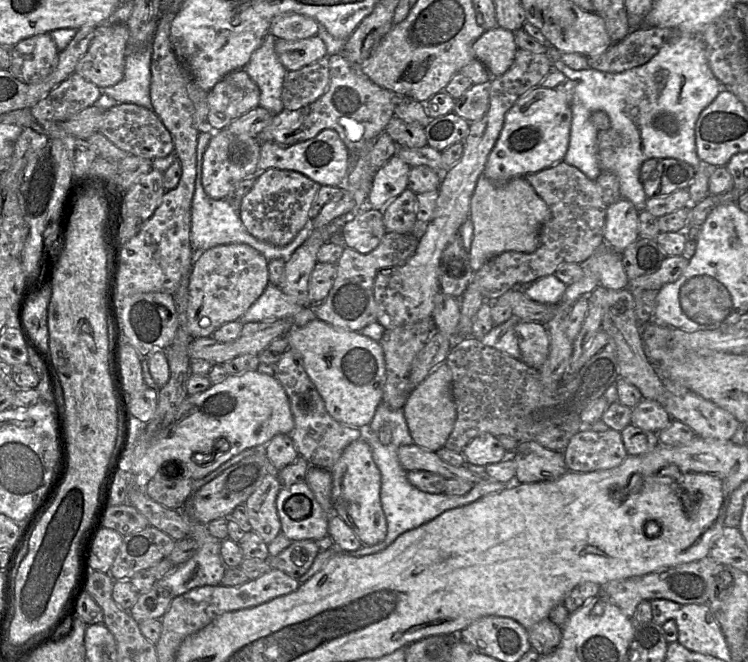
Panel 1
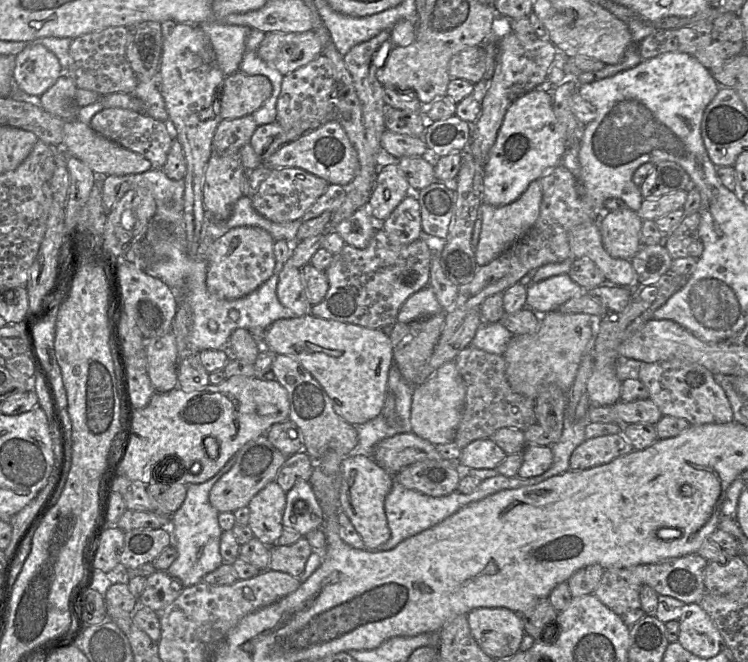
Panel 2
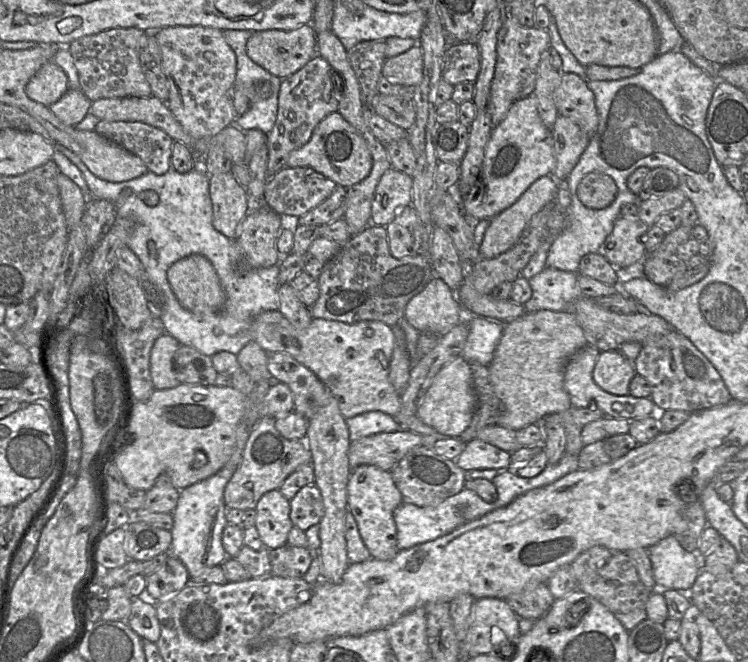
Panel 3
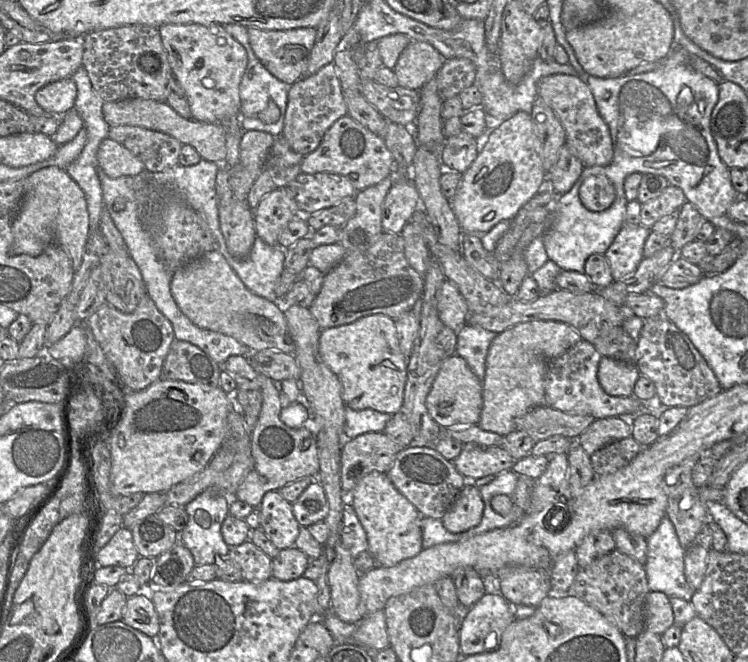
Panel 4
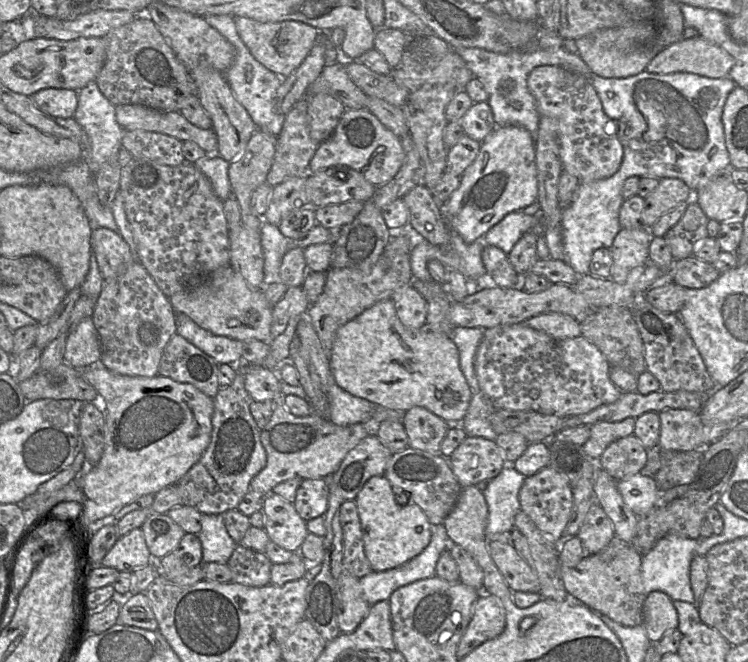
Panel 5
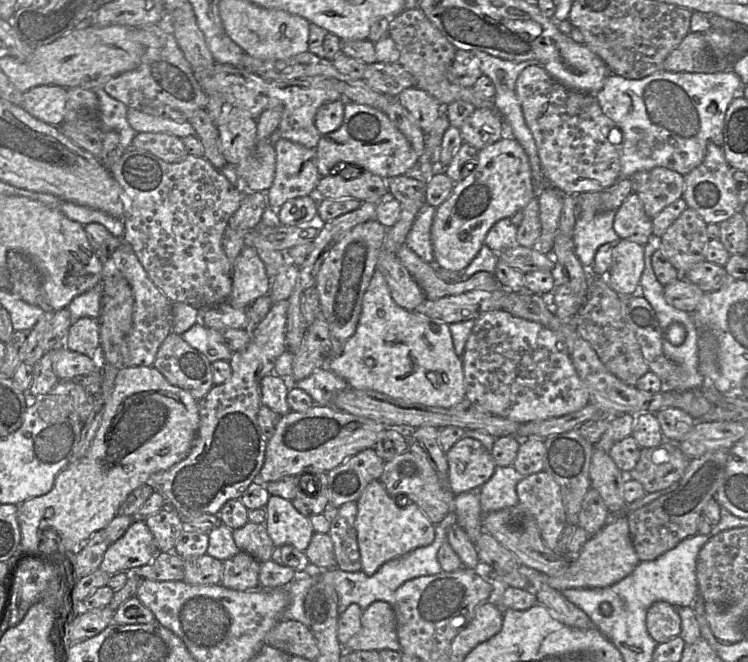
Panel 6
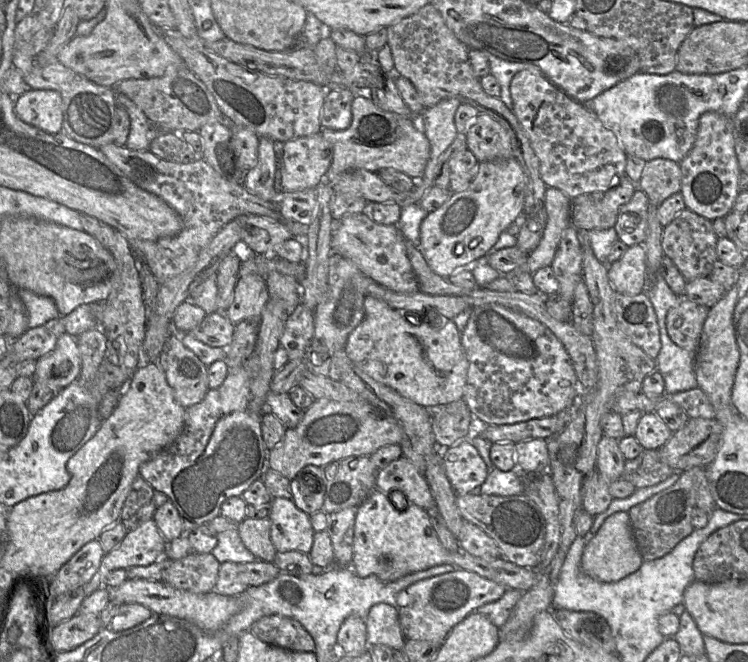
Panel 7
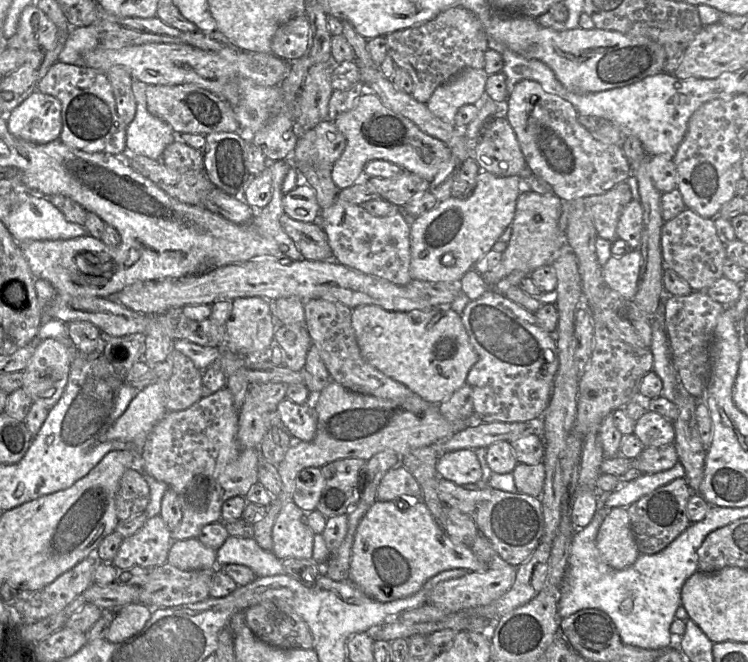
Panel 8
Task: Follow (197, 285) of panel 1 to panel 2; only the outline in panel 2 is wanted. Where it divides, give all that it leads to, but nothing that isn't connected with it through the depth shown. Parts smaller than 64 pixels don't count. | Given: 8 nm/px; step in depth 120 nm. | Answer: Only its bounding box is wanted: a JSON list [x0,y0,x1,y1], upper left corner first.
[206,227,277,300]

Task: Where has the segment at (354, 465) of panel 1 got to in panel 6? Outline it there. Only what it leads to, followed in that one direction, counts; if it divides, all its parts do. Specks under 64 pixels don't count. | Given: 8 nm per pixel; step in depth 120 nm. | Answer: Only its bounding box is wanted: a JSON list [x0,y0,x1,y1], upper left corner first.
[356,479,435,576]

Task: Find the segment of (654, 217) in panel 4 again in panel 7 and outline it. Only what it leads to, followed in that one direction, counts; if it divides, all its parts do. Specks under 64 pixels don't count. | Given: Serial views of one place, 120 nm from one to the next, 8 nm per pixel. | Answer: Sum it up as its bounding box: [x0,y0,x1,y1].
[638,158,681,207]

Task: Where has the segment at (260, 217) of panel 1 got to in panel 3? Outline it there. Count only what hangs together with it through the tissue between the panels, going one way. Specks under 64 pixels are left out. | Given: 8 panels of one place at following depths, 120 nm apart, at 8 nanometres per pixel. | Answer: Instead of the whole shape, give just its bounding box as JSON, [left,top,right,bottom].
[263,167,337,217]

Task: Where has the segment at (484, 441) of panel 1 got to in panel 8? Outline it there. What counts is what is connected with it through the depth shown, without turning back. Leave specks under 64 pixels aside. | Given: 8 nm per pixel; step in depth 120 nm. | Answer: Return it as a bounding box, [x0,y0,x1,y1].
[436,449,482,486]

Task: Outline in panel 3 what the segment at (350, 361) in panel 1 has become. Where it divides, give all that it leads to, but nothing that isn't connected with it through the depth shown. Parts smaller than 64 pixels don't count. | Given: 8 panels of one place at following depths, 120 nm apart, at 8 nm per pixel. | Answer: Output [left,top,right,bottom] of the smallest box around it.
[253,311,401,419]

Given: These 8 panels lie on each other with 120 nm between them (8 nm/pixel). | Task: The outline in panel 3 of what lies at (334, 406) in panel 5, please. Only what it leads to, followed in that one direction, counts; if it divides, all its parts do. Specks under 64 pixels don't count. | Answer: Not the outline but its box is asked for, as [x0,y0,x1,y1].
[346,411,398,441]

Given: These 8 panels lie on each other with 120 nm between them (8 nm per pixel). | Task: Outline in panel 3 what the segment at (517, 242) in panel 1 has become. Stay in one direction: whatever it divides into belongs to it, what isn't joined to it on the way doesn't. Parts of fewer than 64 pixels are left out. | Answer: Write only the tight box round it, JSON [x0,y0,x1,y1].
[479,175,560,259]

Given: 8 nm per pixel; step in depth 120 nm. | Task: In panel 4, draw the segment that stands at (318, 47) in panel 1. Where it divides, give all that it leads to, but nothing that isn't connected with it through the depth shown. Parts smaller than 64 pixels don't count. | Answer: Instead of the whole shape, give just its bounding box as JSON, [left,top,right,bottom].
[248,27,316,85]

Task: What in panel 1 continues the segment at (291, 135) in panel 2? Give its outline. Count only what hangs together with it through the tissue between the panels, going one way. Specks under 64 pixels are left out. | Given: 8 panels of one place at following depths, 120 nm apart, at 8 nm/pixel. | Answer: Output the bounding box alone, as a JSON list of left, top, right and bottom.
[282,57,330,110]

